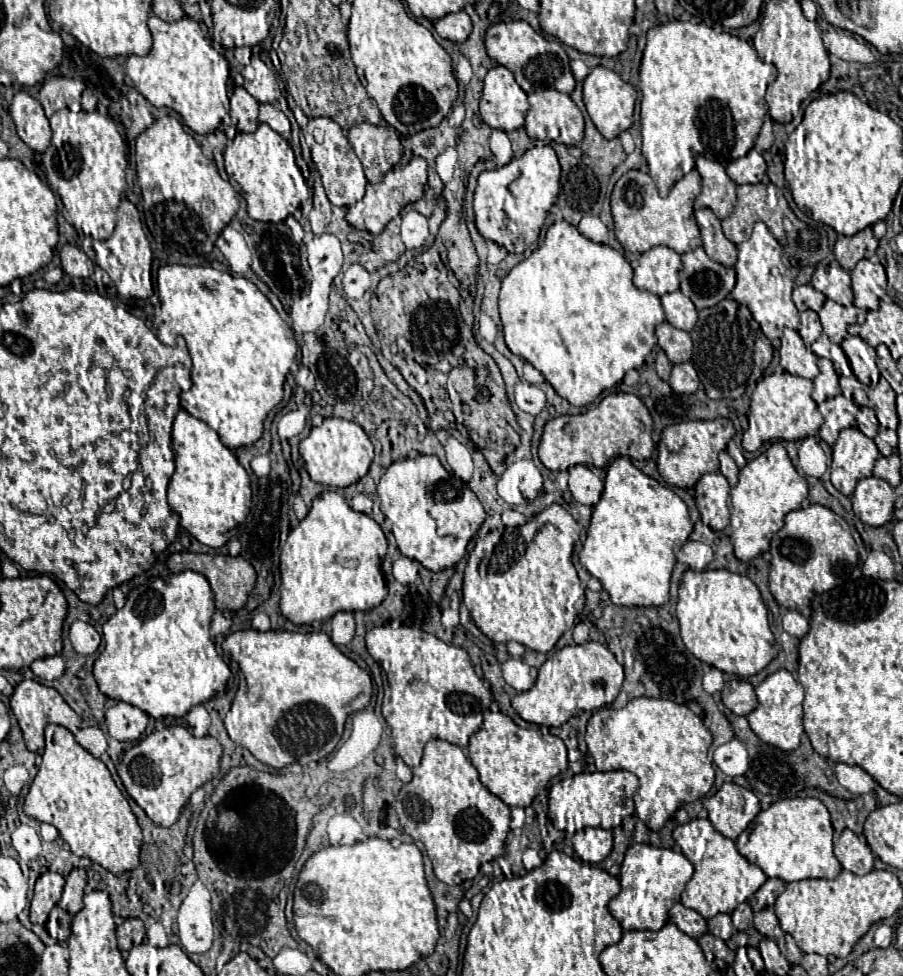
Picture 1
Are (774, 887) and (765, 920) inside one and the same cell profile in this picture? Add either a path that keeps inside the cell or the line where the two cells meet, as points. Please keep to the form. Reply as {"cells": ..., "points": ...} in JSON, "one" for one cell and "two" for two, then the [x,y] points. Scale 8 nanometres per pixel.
{"cells":"two","points":[[754,913],[760,912],[765,908],[774,907]]}

